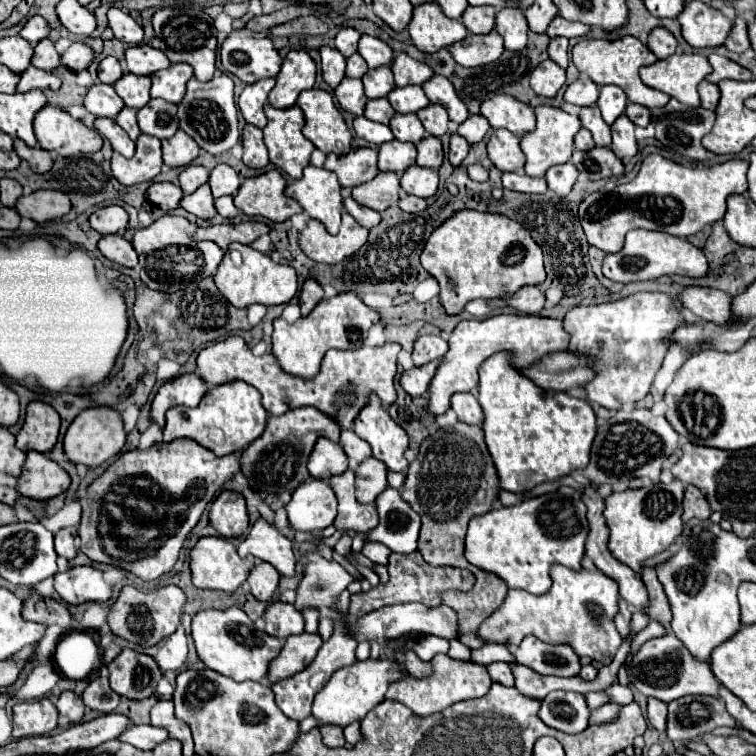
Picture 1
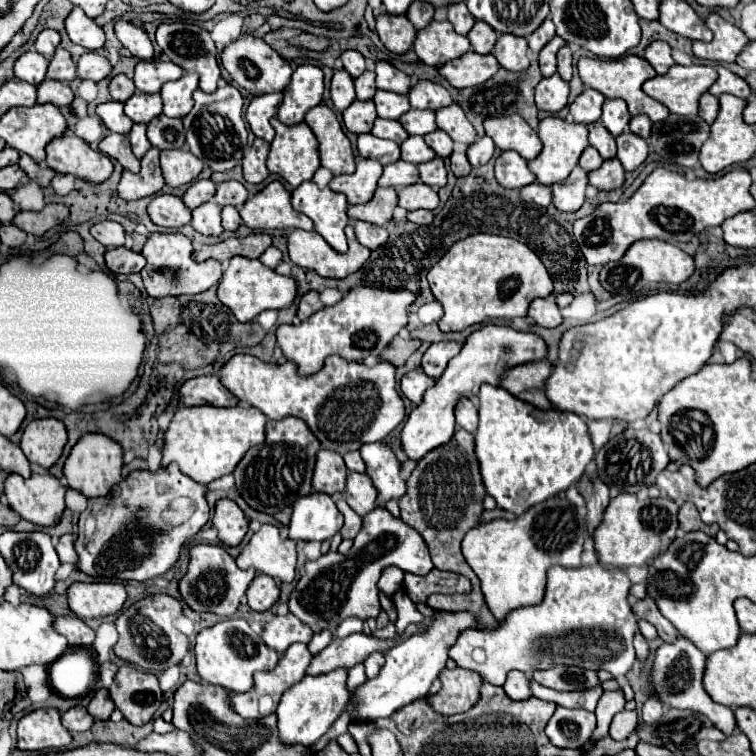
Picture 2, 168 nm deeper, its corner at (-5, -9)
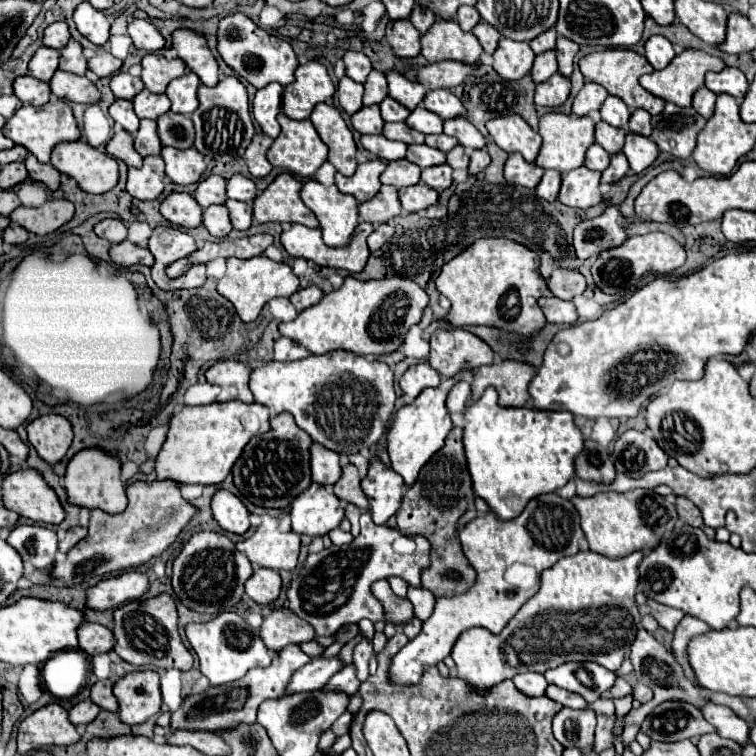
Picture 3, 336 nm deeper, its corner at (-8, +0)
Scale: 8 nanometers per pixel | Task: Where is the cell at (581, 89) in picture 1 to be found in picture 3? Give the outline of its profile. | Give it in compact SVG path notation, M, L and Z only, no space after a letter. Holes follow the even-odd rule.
M586 81L572 103L572 113L582 117L582 115L588 115L592 111L598 111L606 97L608 97L608 93L606 93L606 89L602 89L602 85Z

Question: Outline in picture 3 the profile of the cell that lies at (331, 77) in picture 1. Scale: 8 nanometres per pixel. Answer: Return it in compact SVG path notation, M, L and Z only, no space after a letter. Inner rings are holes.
M350 77L340 79L340 83L338 83L338 101L340 101L340 107L348 115L362 109L362 93L364 93L364 87L360 83L354 83Z

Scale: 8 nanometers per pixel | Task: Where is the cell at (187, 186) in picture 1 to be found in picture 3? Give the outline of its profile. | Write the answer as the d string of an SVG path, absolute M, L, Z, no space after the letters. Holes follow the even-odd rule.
M210 175L204 181L198 183L198 189L194 193L194 199L200 203L200 207L210 205L224 205L226 203L226 179L220 175Z

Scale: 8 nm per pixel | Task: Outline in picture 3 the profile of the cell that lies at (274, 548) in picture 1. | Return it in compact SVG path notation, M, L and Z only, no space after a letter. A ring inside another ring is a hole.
M262 515L262 525L254 535L236 543L236 547L248 555L252 565L274 571L292 571L300 553L300 535L294 531L282 533L278 529L278 519Z

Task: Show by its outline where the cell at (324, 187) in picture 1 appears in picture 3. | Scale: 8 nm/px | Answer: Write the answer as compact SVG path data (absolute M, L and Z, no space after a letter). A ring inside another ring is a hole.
M318 181L304 183L300 195L318 217L324 243L330 247L346 245L358 225L358 201L340 193L336 185L324 187Z

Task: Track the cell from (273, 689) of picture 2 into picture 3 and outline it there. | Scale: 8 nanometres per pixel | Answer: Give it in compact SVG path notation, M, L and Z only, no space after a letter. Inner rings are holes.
M286 645L286 649L282 649L282 651L278 651L274 655L274 661L272 661L270 667L250 669L242 679L238 679L234 683L226 683L226 685L218 685L218 687L210 685L202 693L188 695L186 701L182 703L182 707L172 713L170 731L186 729L186 731L212 731L212 733L218 733L218 731L224 731L224 729L236 729L242 723L246 723L246 725L254 723L258 705L262 701L266 701L266 699L282 697L292 673L309 661L310 657L306 653L302 653L302 649L298 645Z

